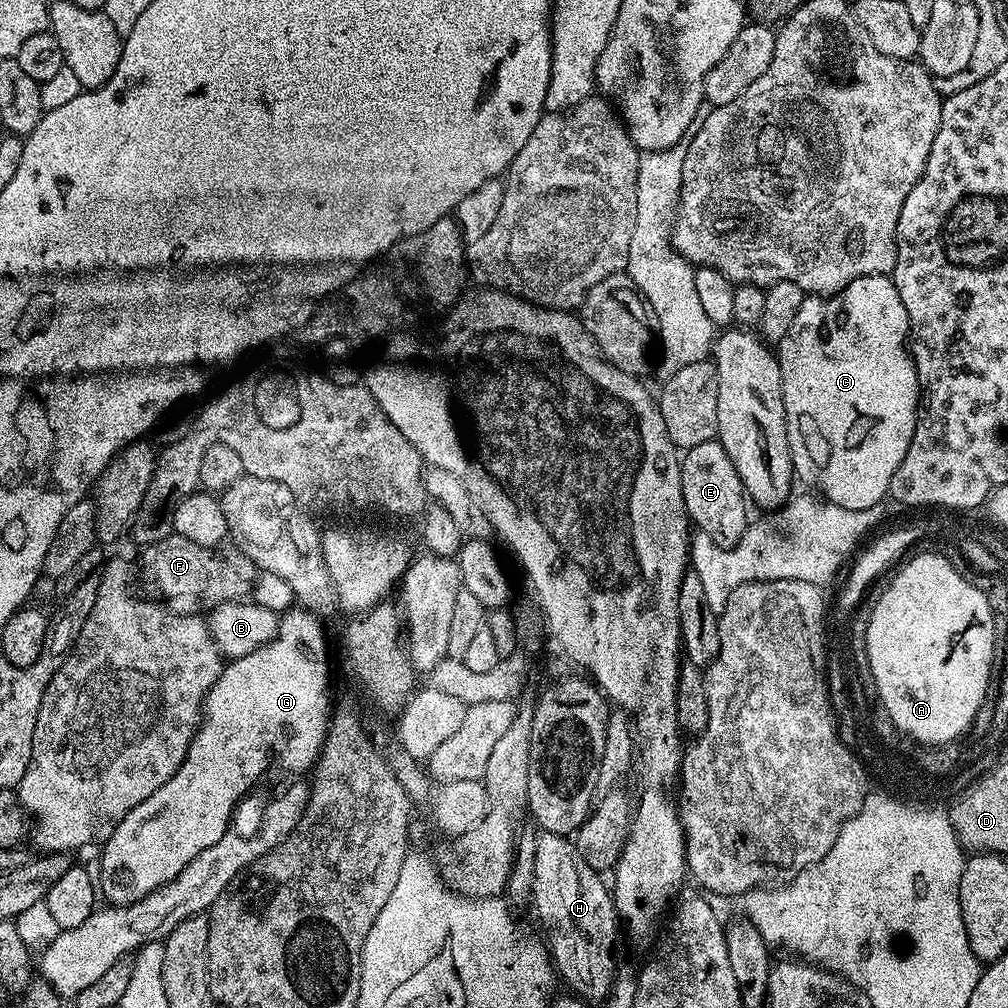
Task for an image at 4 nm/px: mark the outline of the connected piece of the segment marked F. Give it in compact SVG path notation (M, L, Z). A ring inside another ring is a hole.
M173 534L162 538L162 542L147 545L141 552L144 553L140 556L139 591L149 601L159 602L171 612L179 612L181 616L208 614L213 608L222 606L226 602L244 600L251 597L252 588L256 585L258 569L254 566L254 562L250 562L250 558L246 558L246 554L242 554L234 546L207 548Z

